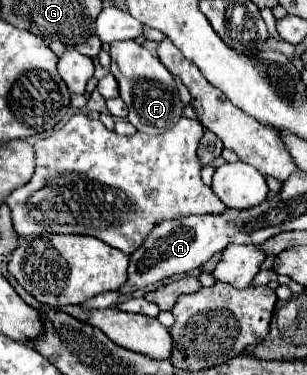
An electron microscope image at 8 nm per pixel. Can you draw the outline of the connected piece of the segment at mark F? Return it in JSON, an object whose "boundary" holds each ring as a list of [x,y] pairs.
{"boundary":[[[117,41],[111,45],[111,73],[119,81],[121,99],[129,107],[127,121],[147,135],[159,135],[171,129],[181,119],[183,103],[179,99],[177,87],[173,83],[171,73],[163,67],[163,63],[151,55],[145,47],[135,41]]]}

